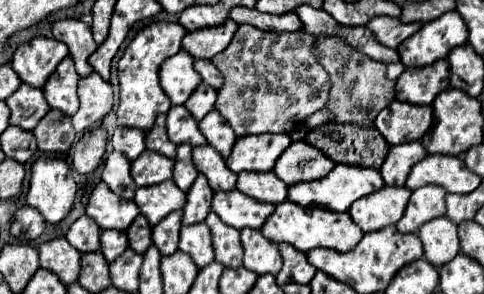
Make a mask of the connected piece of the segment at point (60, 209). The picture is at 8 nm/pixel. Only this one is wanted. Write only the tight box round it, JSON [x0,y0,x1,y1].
[26,156,76,224]

